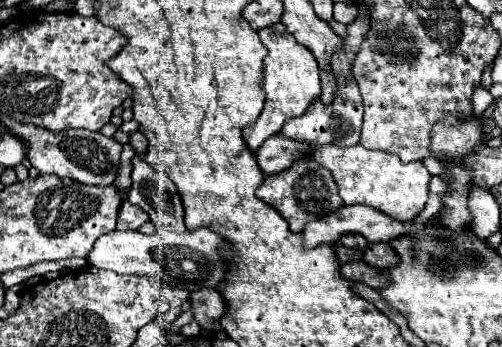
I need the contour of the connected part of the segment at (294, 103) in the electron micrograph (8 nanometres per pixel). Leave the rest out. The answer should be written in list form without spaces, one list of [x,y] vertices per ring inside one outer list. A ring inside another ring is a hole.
[[[277,23],[277,25],[265,27],[259,31],[259,37],[269,51],[265,57],[263,79],[261,79],[261,87],[263,87],[267,99],[265,99],[265,107],[263,107],[259,119],[253,123],[253,127],[249,125],[243,129],[243,139],[251,151],[257,151],[267,137],[281,131],[281,127],[285,125],[287,119],[301,117],[305,113],[305,109],[321,97],[317,61],[313,59],[309,49],[299,45],[293,39],[293,35],[289,35],[289,31],[285,31],[285,25]]]

